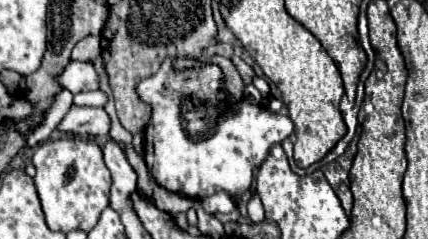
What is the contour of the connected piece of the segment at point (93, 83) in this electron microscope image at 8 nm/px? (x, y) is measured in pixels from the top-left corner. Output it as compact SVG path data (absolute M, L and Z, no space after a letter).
M71 60L61 74L61 84L71 94L97 90L99 88L99 74L91 62L79 62Z

